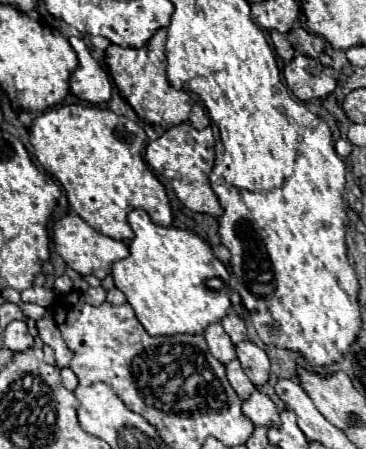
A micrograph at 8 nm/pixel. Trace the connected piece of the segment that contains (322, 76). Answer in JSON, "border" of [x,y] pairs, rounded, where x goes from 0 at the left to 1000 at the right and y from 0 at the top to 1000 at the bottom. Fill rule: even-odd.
{"border":[[[806,125],[773,151],[773,169],[795,205],[828,227],[888,218],[915,200],[910,151],[893,151],[872,134],[844,125]]]}

